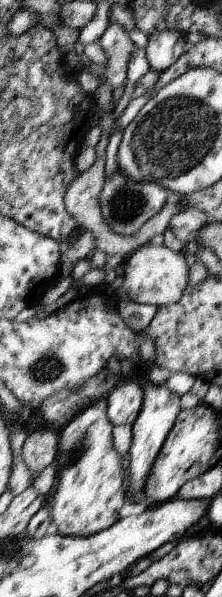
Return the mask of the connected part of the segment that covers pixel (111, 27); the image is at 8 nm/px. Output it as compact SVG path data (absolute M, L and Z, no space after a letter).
M110 20L99 41L107 56L106 80L113 92L117 86L125 82L127 64L137 46L134 45L122 25L117 21Z

